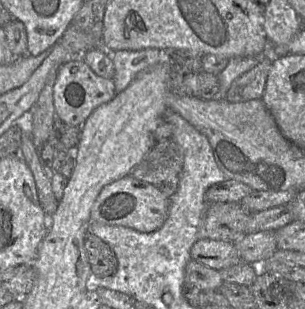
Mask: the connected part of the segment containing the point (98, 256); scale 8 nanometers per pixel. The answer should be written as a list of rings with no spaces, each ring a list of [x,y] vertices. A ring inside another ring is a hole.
[[[88,231],[84,238],[84,247],[93,275],[112,276],[118,267],[116,256],[107,243]]]

